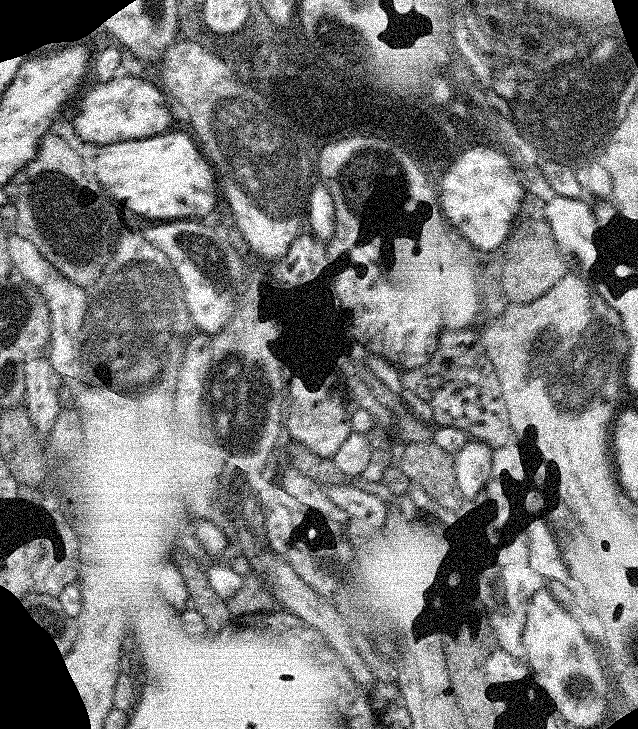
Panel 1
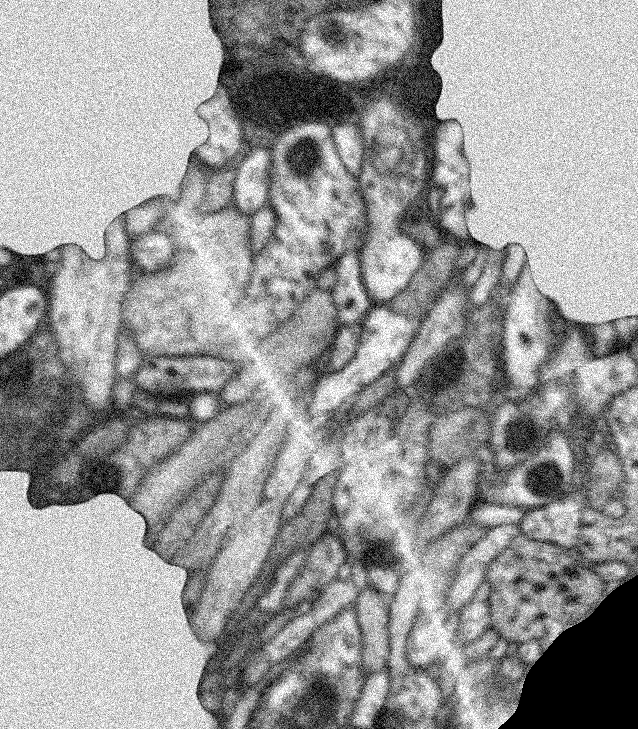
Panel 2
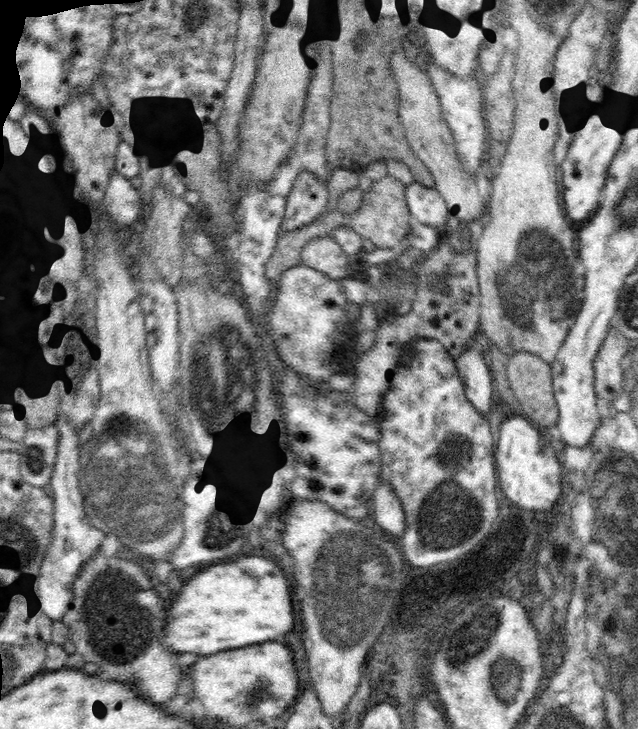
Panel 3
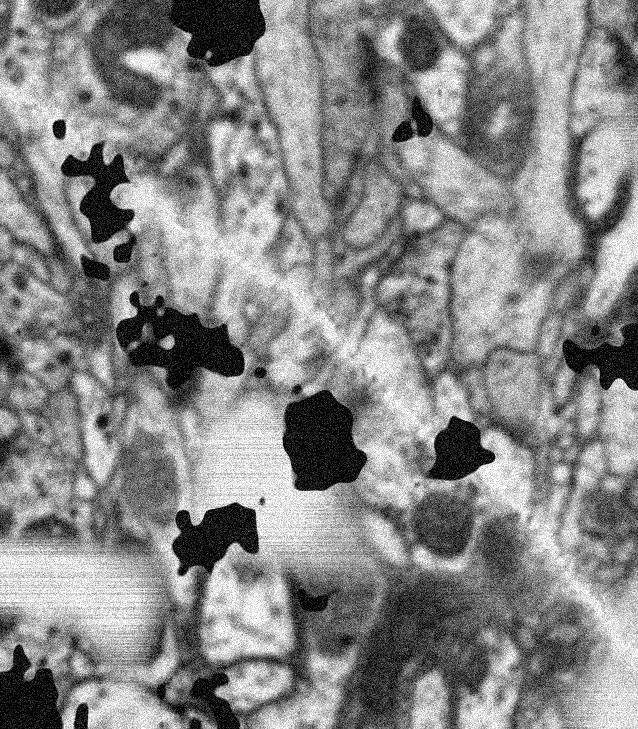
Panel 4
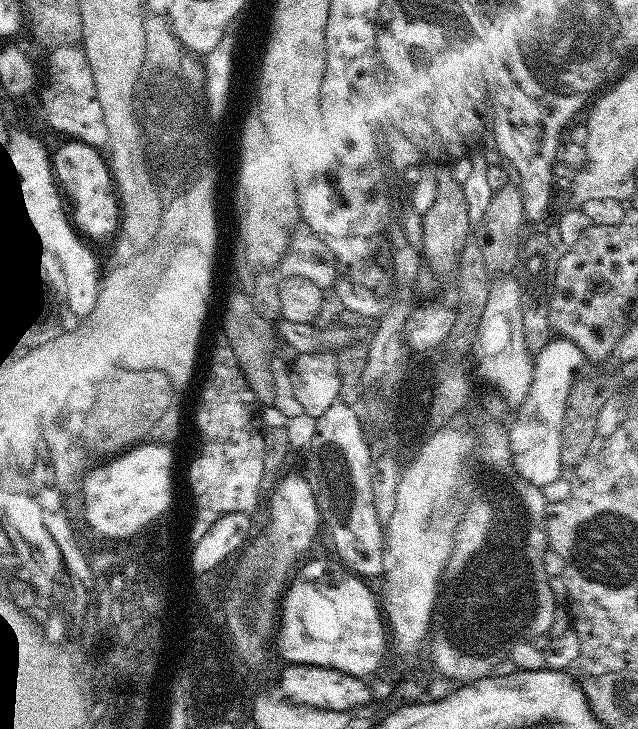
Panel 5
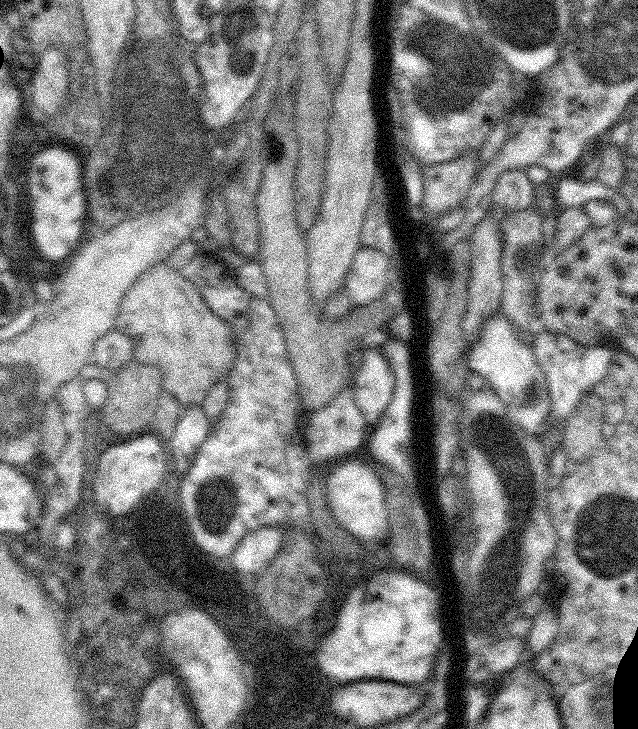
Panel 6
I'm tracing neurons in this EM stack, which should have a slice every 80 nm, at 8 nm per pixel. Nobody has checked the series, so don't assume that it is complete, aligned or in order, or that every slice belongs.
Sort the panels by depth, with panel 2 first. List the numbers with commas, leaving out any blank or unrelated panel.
2, 6, 5, 4, 1, 3

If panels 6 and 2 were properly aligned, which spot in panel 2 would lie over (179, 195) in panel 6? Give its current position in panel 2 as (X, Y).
(70, 422)

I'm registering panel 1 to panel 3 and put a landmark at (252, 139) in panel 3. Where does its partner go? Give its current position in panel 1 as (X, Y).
(322, 585)

